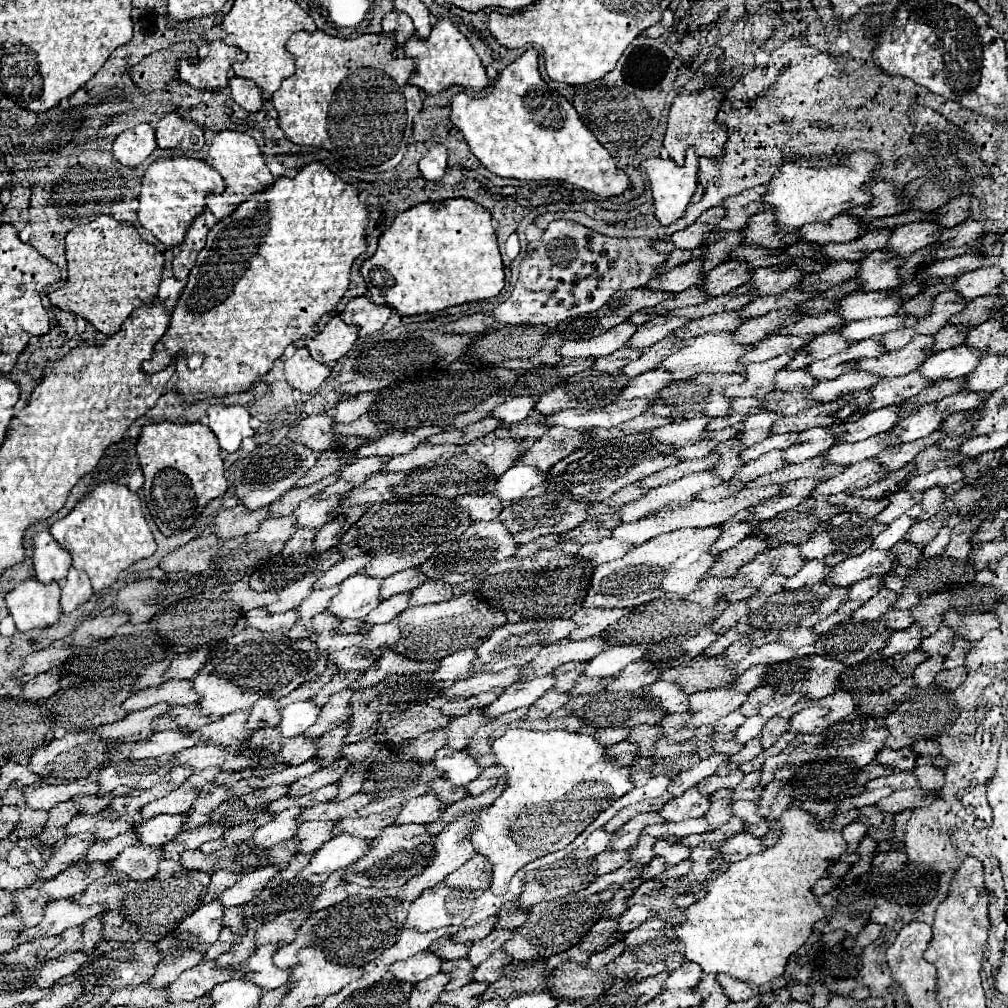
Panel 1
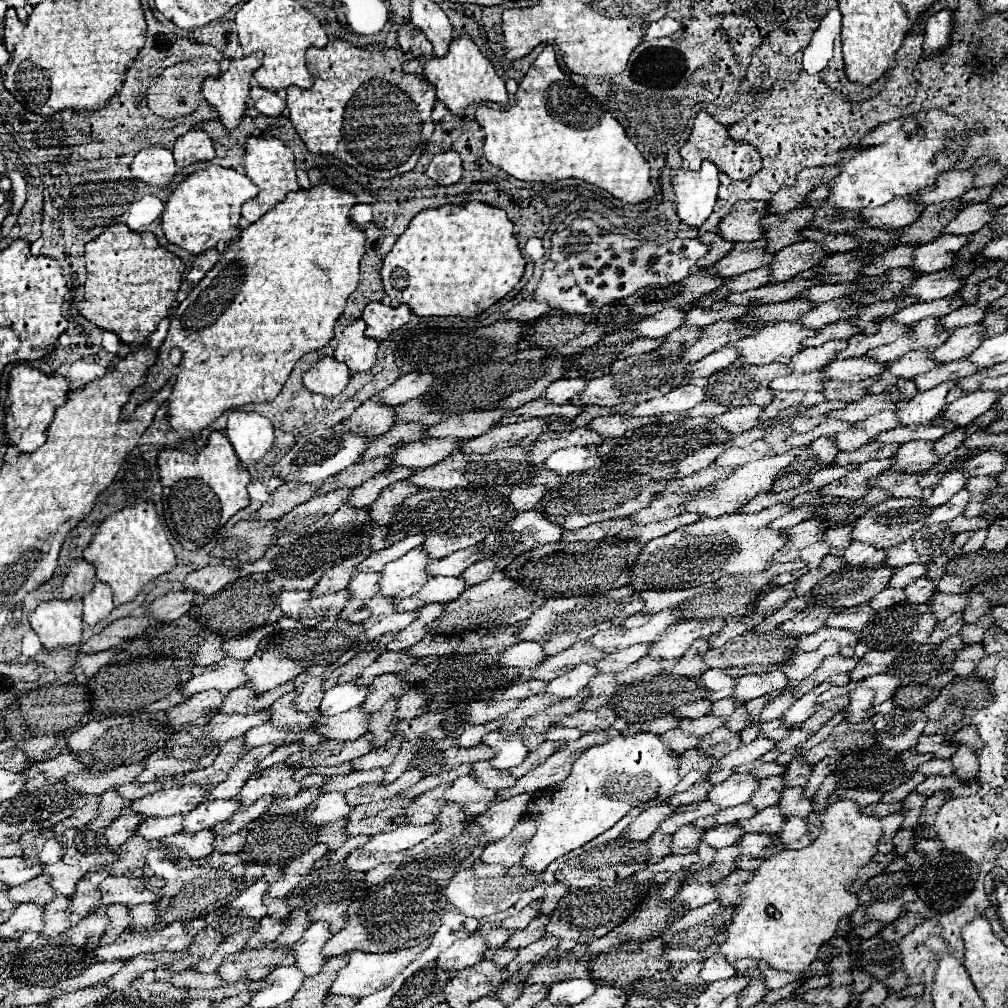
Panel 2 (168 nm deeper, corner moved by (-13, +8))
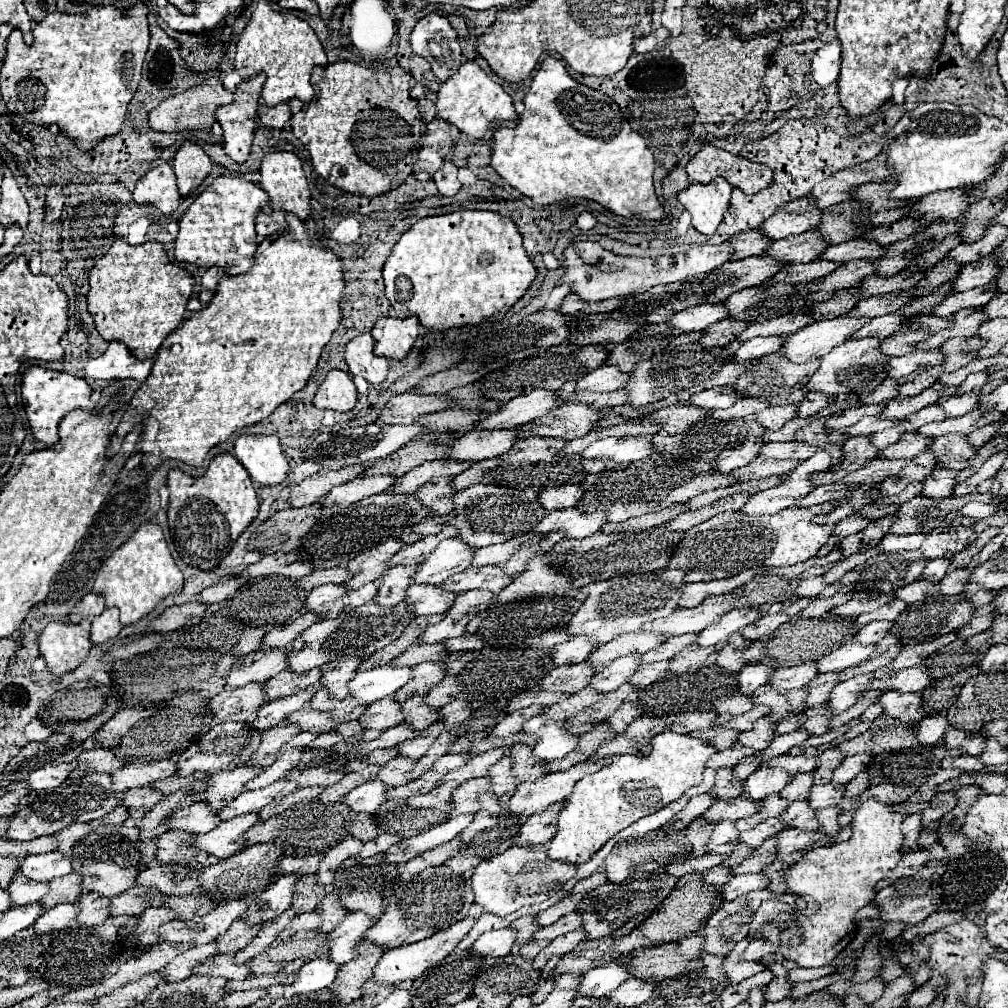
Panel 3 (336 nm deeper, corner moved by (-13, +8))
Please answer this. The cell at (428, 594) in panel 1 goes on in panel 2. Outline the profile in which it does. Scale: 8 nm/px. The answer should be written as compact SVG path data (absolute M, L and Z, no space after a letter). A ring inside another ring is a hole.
M492 559L492 561L478 561L470 565L460 577L465 579L467 586L479 584L492 575L496 563L498 563L496 559Z

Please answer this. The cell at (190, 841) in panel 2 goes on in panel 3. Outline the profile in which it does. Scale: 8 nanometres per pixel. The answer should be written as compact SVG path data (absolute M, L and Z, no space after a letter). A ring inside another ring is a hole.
M256 813L240 815L230 821L220 823L216 829L212 829L204 835L196 835L194 843L198 849L204 849L212 855L218 855L220 859L228 859L228 857L244 851L250 845L244 839L244 835L248 833L250 827L254 827L258 823L260 823L260 817Z

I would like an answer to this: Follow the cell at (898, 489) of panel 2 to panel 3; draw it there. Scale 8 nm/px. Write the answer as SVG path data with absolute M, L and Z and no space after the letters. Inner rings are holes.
M938 467L938 471L934 471L934 475L926 477L924 495L928 495L928 497L950 497L950 495L954 495L956 475L958 475L958 471L954 471L954 469Z

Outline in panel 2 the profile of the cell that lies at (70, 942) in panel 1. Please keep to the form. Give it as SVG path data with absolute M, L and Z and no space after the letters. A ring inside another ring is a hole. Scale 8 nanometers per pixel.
M114 905L114 907L108 907L104 913L108 917L108 927L106 927L104 935L100 937L100 943L110 943L110 939L120 937L128 929L128 923L130 923L128 921L128 907Z

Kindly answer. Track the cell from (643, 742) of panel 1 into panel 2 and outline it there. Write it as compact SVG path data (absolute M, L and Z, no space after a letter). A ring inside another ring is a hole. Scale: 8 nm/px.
M704 715L700 719L680 719L678 721L678 729L680 731L690 733L690 735L698 735L698 737L708 735L712 729L716 729L720 725L722 725L722 721L712 717L712 715Z

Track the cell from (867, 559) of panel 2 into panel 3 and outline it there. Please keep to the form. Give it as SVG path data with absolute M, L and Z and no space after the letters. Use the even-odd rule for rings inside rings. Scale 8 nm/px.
M886 535L880 543L876 543L876 549L890 553L890 551L908 551L908 549L918 549L922 545L924 535Z

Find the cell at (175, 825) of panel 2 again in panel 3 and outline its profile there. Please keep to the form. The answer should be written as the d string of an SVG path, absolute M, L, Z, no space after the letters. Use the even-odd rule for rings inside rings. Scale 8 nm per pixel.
M194 803L194 805L190 805L190 807L178 809L178 811L174 813L174 817L172 817L170 827L198 835L198 833L212 831L218 823L220 823L218 811L212 811L212 809L206 807L204 803Z

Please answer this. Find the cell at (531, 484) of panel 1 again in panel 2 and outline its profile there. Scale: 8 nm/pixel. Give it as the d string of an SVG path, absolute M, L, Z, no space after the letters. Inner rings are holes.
M592 447L558 449L542 463L542 467L546 471L552 471L552 473L556 473L560 477L570 475L570 473L586 471L586 469L590 469L594 465L600 465L600 457L598 457L596 449L592 449Z

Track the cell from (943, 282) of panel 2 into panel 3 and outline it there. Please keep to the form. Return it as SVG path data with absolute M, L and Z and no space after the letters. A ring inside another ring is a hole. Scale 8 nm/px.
M984 257L976 263L968 263L962 267L962 271L956 275L956 291L968 291L974 287L984 287L988 283L992 283L996 277L1000 275L1000 265L998 265L998 257Z

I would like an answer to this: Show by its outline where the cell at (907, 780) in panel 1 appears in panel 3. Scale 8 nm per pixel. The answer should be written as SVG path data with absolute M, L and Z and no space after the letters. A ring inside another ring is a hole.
M962 755L956 759L956 767L964 769L964 771L982 771L986 765L980 761L980 757L970 757L970 755Z

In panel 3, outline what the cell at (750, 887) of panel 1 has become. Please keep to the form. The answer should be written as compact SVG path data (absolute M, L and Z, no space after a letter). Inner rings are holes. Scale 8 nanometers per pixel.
M878 799L862 801L852 819L854 833L848 841L812 849L788 869L786 883L790 887L790 893L806 897L808 907L800 911L796 909L796 905L788 905L780 899L762 901L750 925L750 937L754 937L756 933L762 933L762 937L750 941L744 957L758 961L768 953L782 953L786 959L794 961L800 967L822 967L832 963L856 935L856 911L874 901L874 895L878 893L876 883L898 865L904 845L904 833L900 829L904 819L904 813L894 811L890 805Z

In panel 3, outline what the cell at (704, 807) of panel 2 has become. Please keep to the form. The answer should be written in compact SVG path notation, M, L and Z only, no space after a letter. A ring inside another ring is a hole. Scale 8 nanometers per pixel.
M738 797L738 799L730 799L730 801L716 801L704 813L704 819L708 823L718 823L718 821L724 821L724 819L738 821L738 819L744 819L744 817L750 817L750 815L758 813L760 807L762 807L760 801L746 799L746 797Z

